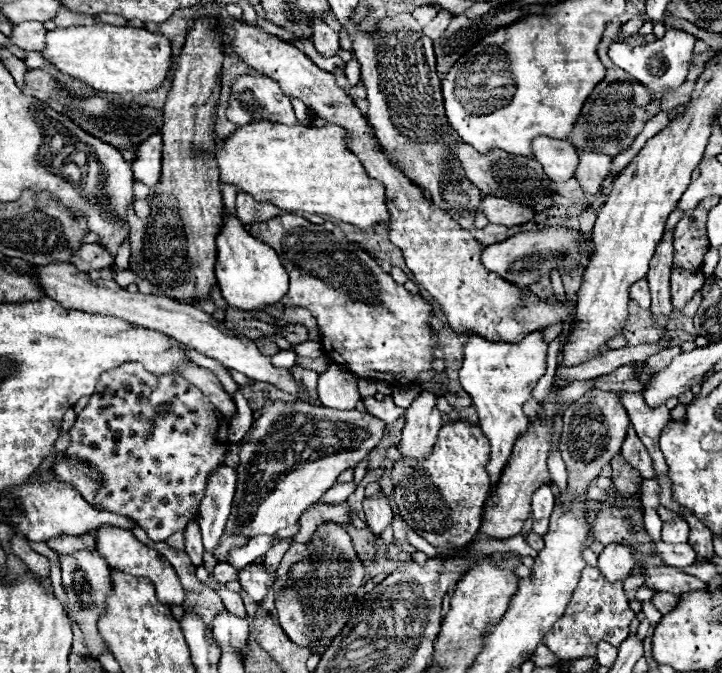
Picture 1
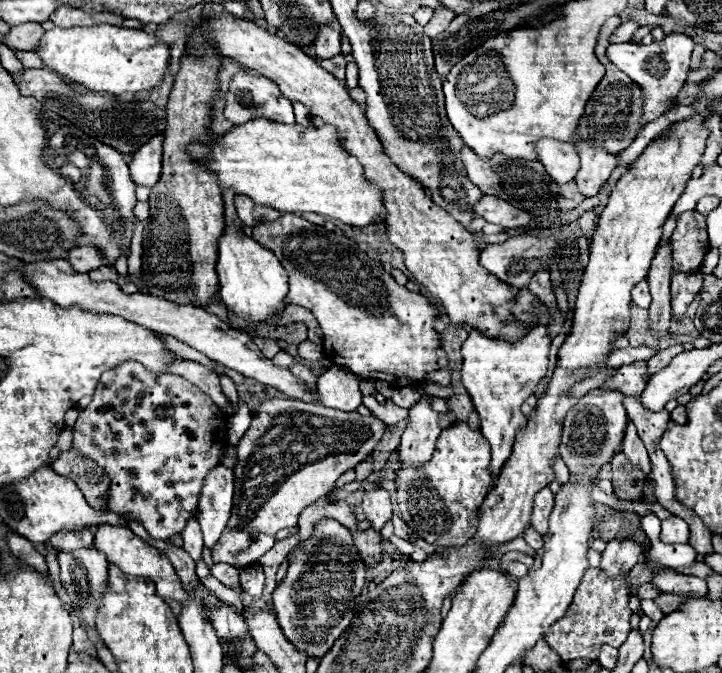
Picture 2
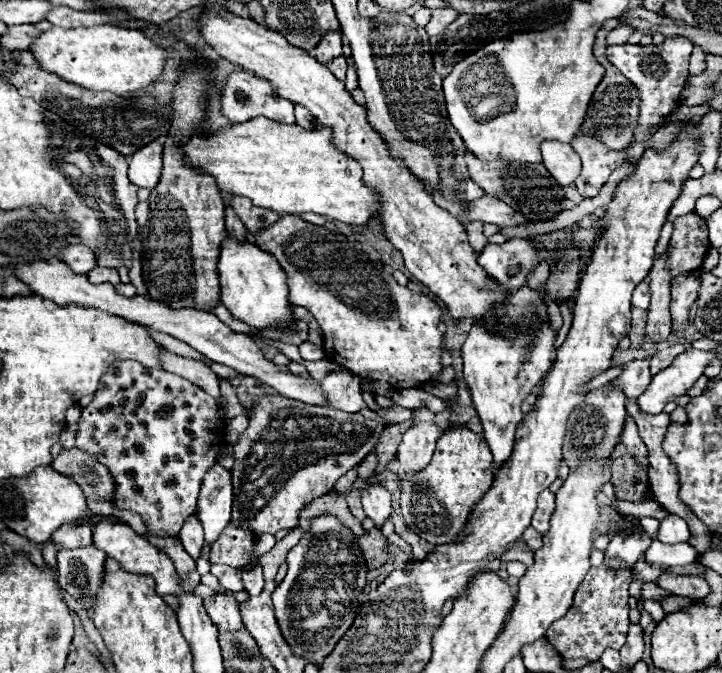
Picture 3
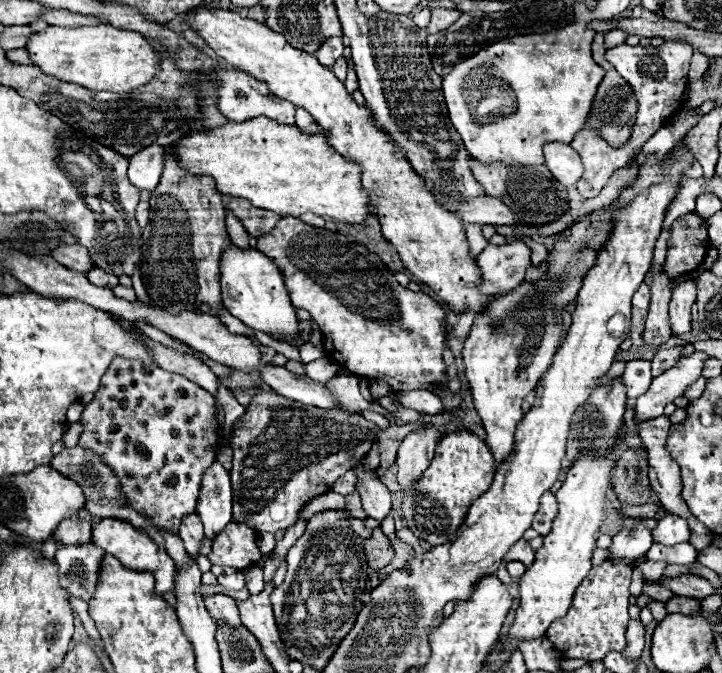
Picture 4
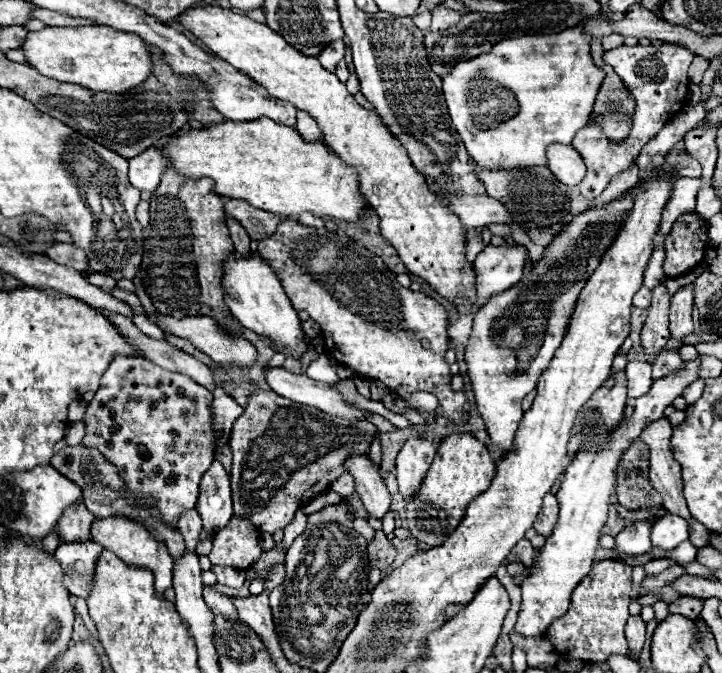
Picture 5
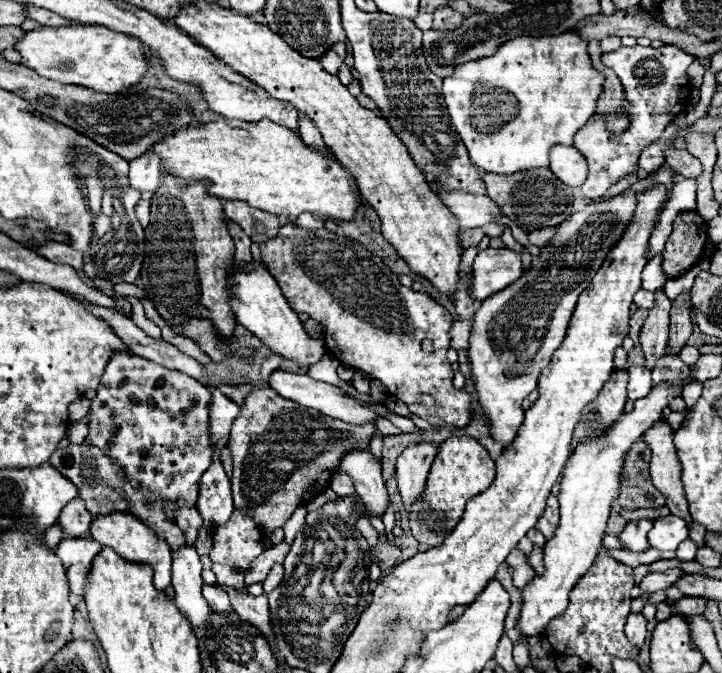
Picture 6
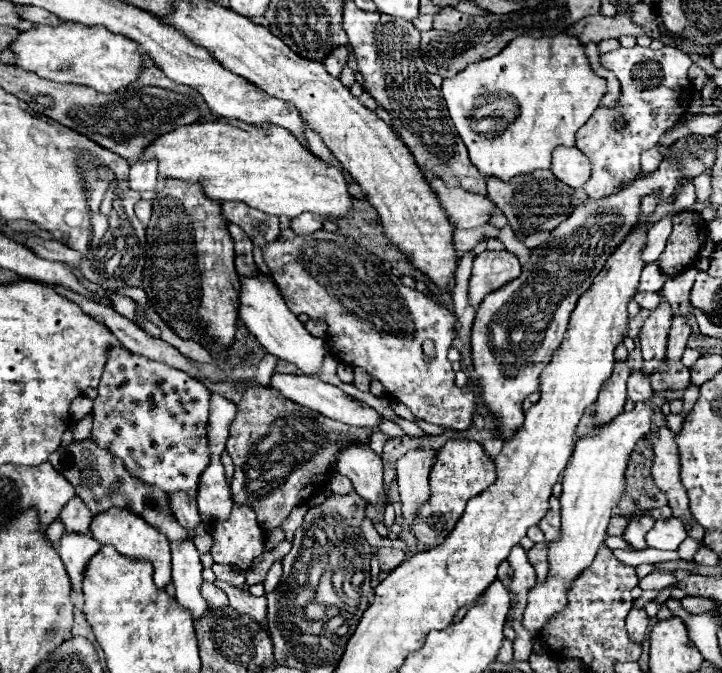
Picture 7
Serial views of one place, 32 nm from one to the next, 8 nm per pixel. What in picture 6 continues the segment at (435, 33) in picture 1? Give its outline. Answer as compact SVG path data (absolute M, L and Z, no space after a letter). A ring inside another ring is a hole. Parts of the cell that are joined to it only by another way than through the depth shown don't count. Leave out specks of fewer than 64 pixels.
M444 6L444 8L436 8L434 10L434 20L432 20L432 30L452 30L458 28L464 20L464 14Z

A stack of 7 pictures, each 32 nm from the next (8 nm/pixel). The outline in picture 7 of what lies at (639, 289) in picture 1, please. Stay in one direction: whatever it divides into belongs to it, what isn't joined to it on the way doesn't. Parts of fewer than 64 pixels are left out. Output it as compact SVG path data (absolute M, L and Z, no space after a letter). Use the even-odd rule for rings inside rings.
M638 292L634 296L634 300L640 304L640 308L646 308L646 310L654 310L658 306L658 302L660 302L656 292Z

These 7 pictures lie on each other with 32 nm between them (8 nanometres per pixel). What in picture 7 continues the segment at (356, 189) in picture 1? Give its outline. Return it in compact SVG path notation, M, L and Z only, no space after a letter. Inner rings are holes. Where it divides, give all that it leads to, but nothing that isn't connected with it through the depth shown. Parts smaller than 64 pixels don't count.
M216 120L216 122L200 122L192 126L180 126L178 130L172 130L158 140L154 140L146 150L142 158L156 158L160 180L166 178L180 178L186 182L200 182L204 186L204 194L212 200L224 200L224 202L244 202L250 208L258 208L272 216L284 216L284 218L296 218L302 212L312 212L316 216L332 216L332 218L348 218L352 212L354 196L348 192L346 172L324 162L310 150L306 150L288 130L280 126L268 124L264 126L250 126L250 132L234 126L228 120Z

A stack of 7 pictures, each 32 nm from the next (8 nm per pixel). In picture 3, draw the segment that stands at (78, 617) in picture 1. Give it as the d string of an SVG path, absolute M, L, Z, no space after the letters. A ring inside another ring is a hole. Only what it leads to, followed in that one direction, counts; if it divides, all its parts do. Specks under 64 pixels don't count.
M94 546L58 550L58 582L74 600L86 606L88 618L94 614L96 596L104 582L106 556Z

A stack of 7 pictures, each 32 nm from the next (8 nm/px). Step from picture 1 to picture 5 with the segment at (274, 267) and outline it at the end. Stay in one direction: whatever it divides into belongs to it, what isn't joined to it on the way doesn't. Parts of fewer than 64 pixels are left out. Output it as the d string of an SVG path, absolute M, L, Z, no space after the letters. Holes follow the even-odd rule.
M230 252L224 260L224 302L234 318L240 320L240 324L256 334L264 334L270 340L274 340L278 346L286 346L288 350L296 352L298 356L304 354L308 346L312 346L310 340L304 338L304 332L300 328L298 312L292 308L288 296L284 294L282 282L278 274L264 262L260 254L248 254L238 256L236 252Z

